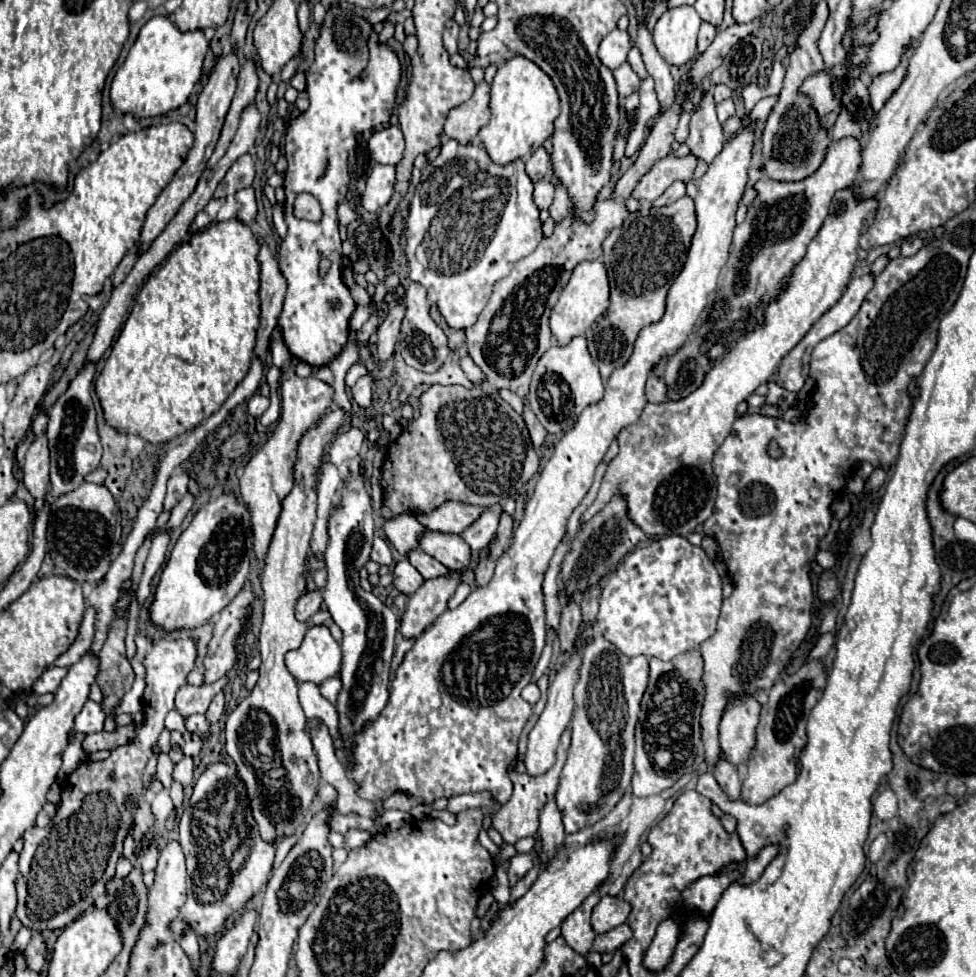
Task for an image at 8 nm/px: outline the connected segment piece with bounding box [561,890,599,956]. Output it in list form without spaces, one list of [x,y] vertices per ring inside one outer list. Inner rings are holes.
[[[595,890],[589,898],[585,898],[581,908],[571,912],[565,918],[565,922],[561,924],[561,936],[581,956],[591,952],[591,946],[593,946],[595,930],[591,928],[591,920],[589,918],[591,918],[591,910],[593,910],[593,906],[597,902],[599,902],[599,890]]]

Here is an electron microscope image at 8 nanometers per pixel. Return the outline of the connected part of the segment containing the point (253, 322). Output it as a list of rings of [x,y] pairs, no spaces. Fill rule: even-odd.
[[[231,218],[227,222],[211,224],[205,230],[201,230],[201,234],[197,232],[187,242],[179,244],[169,254],[169,258],[163,262],[163,266],[153,276],[147,278],[147,282],[143,284],[143,288],[139,290],[139,294],[135,298],[135,306],[133,306],[123,330],[119,332],[117,342],[111,348],[111,354],[105,360],[105,366],[95,382],[95,392],[101,402],[105,422],[109,426],[113,426],[115,430],[125,430],[127,434],[141,436],[151,444],[165,444],[173,436],[193,430],[193,426],[199,426],[203,420],[207,420],[213,412],[217,412],[221,408],[221,404],[229,398],[229,394],[235,390],[235,386],[245,378],[249,364],[251,364],[253,348],[255,348],[255,332],[259,328],[259,262],[257,262],[257,254],[259,254],[259,240],[251,232],[251,228],[247,228],[247,224],[239,222],[237,218]]]

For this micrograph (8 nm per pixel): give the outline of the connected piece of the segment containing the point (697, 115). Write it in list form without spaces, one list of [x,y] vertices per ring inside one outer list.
[[[711,90],[703,96],[701,104],[691,116],[691,132],[685,144],[689,146],[691,154],[705,160],[707,164],[721,152],[725,142],[721,124],[715,116],[715,102],[711,96]]]

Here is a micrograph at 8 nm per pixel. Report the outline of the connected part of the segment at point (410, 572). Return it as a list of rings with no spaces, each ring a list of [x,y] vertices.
[[[401,560],[401,562],[395,564],[393,586],[399,592],[411,594],[411,592],[415,592],[415,588],[419,588],[419,584],[423,584],[423,576],[419,576],[419,572],[407,560]]]

